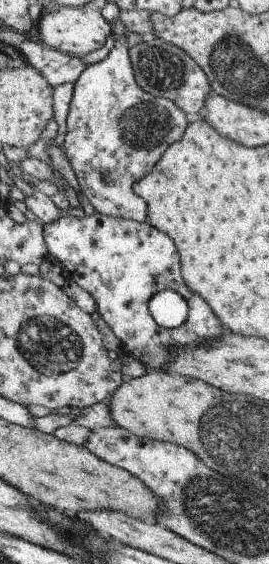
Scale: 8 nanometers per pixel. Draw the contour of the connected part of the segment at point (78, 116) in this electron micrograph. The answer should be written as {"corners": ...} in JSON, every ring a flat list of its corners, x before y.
{"corners":[[126,34,114,42,114,46,101,61,85,66,72,84,63,149,79,184,80,193,87,198,95,213,145,222,146,203,133,191,133,184,152,170,163,151,183,135,188,122,184,111,172,101,153,97,135,83,124,41]]}

